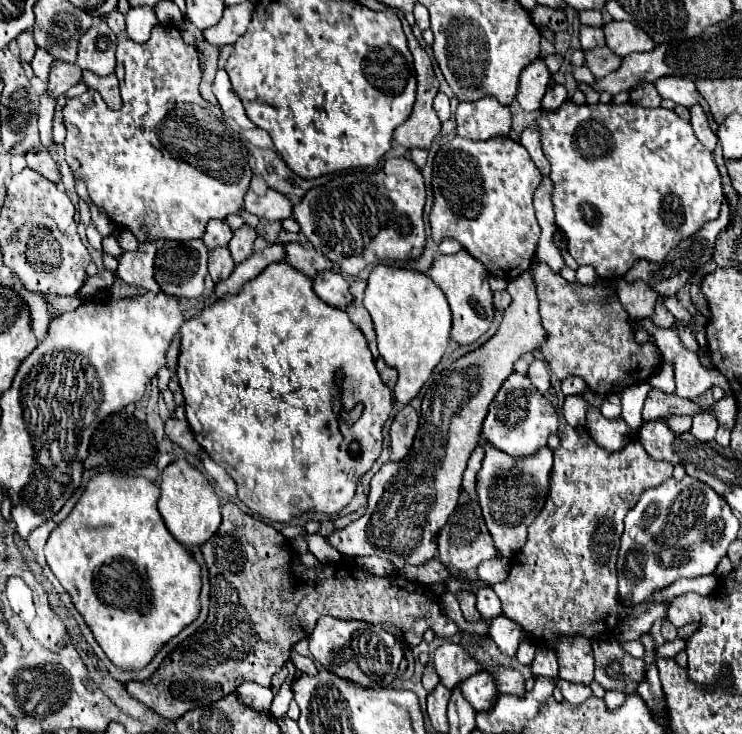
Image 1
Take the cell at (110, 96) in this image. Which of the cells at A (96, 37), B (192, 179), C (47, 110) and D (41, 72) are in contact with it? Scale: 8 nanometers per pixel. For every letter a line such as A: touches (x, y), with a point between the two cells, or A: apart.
A: touches (97, 74)
B: touches (119, 93)
C: apart
D: apart

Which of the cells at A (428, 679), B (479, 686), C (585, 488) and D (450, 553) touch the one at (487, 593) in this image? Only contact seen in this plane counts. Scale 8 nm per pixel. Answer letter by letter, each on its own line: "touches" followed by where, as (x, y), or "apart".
A: apart
B: apart
C: touches (497, 597)
D: apart

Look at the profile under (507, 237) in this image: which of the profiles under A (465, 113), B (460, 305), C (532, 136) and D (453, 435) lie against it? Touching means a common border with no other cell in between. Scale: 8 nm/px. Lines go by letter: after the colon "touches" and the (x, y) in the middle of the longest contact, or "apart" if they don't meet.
A: touches (481, 140)
B: touches (477, 259)
C: touches (531, 158)
D: touches (518, 275)

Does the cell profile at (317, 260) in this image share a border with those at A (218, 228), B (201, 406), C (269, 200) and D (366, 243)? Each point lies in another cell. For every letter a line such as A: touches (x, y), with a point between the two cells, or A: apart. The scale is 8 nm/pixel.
A: apart
B: touches (298, 270)
C: apart
D: touches (323, 255)

